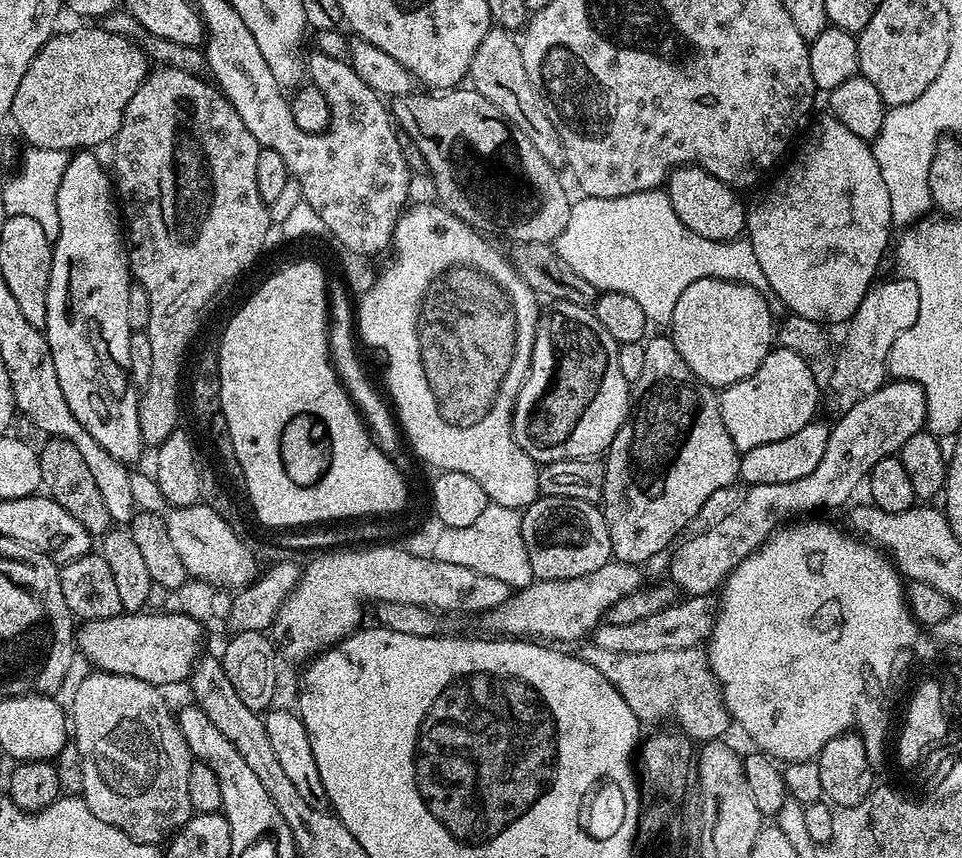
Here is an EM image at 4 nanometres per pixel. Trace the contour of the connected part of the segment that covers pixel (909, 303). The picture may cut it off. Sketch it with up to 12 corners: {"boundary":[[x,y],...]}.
{"boundary":[[873,283],[843,329],[826,404],[850,410],[886,383],[918,286]]}

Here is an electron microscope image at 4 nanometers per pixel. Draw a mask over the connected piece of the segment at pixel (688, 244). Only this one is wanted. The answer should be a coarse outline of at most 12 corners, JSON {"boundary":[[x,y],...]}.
{"boundary":[[664,190],[577,199],[554,241],[653,325],[698,278],[768,287],[747,239],[682,226]]}

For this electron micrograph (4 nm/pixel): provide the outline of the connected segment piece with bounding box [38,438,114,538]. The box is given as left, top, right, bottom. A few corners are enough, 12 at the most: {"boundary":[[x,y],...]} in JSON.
{"boundary":[[74,442],[38,448],[43,491],[93,538],[110,510]]}

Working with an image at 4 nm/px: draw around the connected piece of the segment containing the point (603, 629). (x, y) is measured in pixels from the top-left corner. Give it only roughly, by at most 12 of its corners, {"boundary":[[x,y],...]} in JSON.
{"boundary":[[708,596],[601,622],[591,643],[618,654],[699,648],[712,635]]}

